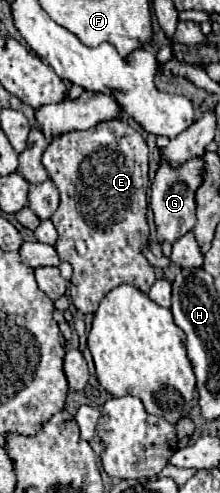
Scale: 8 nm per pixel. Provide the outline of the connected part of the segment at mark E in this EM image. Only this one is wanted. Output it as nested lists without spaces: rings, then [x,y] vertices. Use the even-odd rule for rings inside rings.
[[[121,118],[99,122],[89,130],[75,130],[59,134],[51,140],[43,152],[43,166],[49,172],[49,178],[61,192],[61,204],[51,216],[59,238],[55,250],[59,260],[65,260],[73,266],[71,278],[71,300],[81,314],[95,314],[101,298],[119,284],[133,284],[141,292],[149,292],[155,282],[155,270],[143,256],[143,248],[149,244],[149,224],[147,224],[147,144],[143,136],[131,128]],[[83,240],[85,250],[77,248],[77,242]]]

